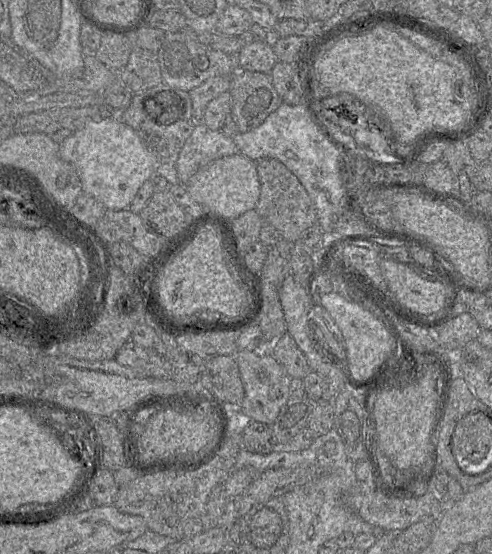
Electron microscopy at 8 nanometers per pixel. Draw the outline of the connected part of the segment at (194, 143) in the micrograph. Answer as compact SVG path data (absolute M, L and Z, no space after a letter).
M197 122L175 162L179 182L186 184L201 167L237 153L238 148L232 137L224 135L221 131L213 131L202 122Z

